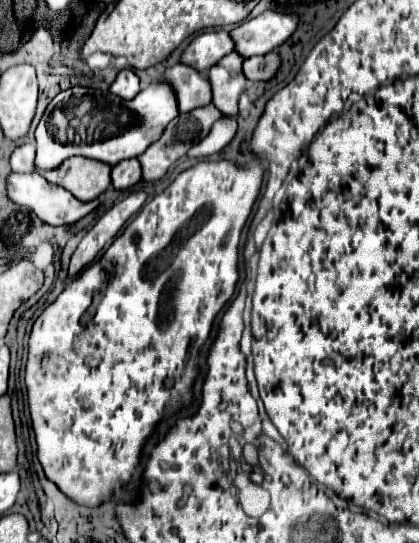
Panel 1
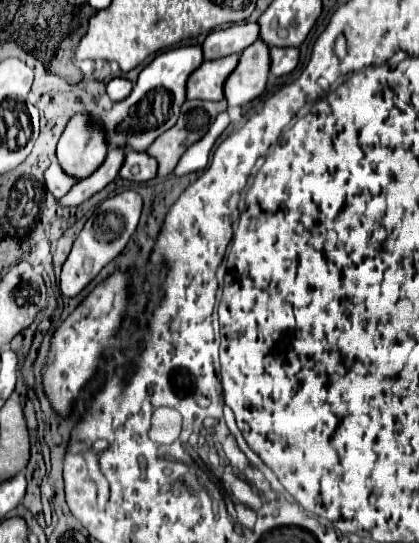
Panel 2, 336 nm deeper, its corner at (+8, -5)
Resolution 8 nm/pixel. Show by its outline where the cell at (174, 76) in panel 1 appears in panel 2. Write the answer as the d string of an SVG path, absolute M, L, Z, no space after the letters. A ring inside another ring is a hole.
M239 54L203 62L187 80L187 100L223 100L223 82L235 70Z

